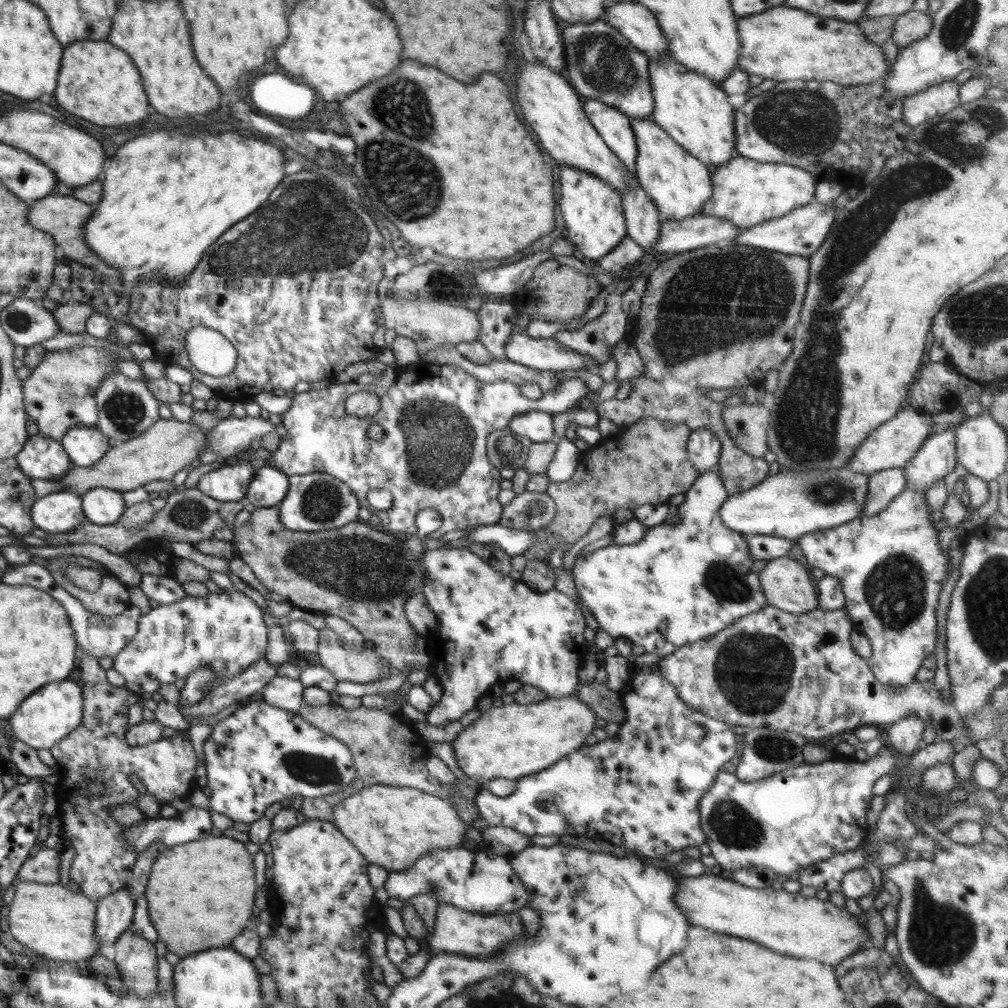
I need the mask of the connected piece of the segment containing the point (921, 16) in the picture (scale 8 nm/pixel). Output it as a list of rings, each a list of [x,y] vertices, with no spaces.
[[[909,12],[895,18],[891,38],[899,47],[904,48],[930,34],[933,27],[931,15],[924,12]]]

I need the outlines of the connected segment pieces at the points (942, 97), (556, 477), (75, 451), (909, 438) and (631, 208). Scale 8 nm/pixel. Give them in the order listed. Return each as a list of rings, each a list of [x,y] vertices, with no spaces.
[[[945,80],[929,86],[903,100],[905,123],[911,128],[929,118],[954,110],[959,105],[959,85],[955,80]]]
[[[565,436],[556,440],[557,451],[553,456],[552,462],[548,465],[545,474],[551,482],[564,482],[575,473],[578,464],[578,447],[574,442]]]
[[[74,427],[60,441],[76,467],[100,462],[110,448],[106,434],[95,427]]]
[[[911,404],[906,405],[898,414],[876,428],[870,436],[857,448],[848,464],[854,472],[861,472],[869,476],[872,473],[891,468],[904,467],[914,458],[922,443],[929,437],[933,425],[932,417],[928,413],[916,410]]]
[[[638,185],[622,194],[623,220],[627,236],[644,251],[652,250],[660,235],[661,219],[654,201]]]

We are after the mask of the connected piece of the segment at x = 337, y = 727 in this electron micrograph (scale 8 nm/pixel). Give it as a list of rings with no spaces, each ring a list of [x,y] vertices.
[[[305,704],[299,708],[297,714],[327,736],[333,736],[346,743],[356,769],[355,779],[337,794],[303,799],[300,813],[307,820],[332,822],[333,810],[337,804],[345,797],[374,784],[416,788],[443,799],[451,798],[451,786],[442,784],[426,768],[426,760],[432,756],[430,743],[416,732],[413,724],[407,723],[401,716],[388,714],[375,707],[366,708],[362,705],[357,710],[348,711],[333,704],[318,707]]]

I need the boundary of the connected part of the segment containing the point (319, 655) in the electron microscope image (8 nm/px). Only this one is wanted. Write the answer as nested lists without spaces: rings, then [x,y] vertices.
[[[323,626],[319,630],[319,643],[313,659],[325,666],[338,682],[350,681],[365,685],[396,673],[387,659],[381,657],[370,647],[364,648],[362,652],[346,651],[336,632]]]

